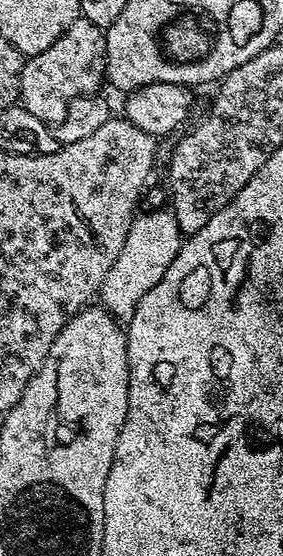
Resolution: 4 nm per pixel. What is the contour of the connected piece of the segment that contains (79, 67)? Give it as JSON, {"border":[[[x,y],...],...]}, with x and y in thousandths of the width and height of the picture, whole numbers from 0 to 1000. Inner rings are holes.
{"border":[[[293,31],[269,34],[177,88],[88,104],[71,155],[71,185],[88,200],[173,225],[208,225],[247,189],[276,174],[332,171],[375,142],[382,106],[367,86],[367,56]]]}

